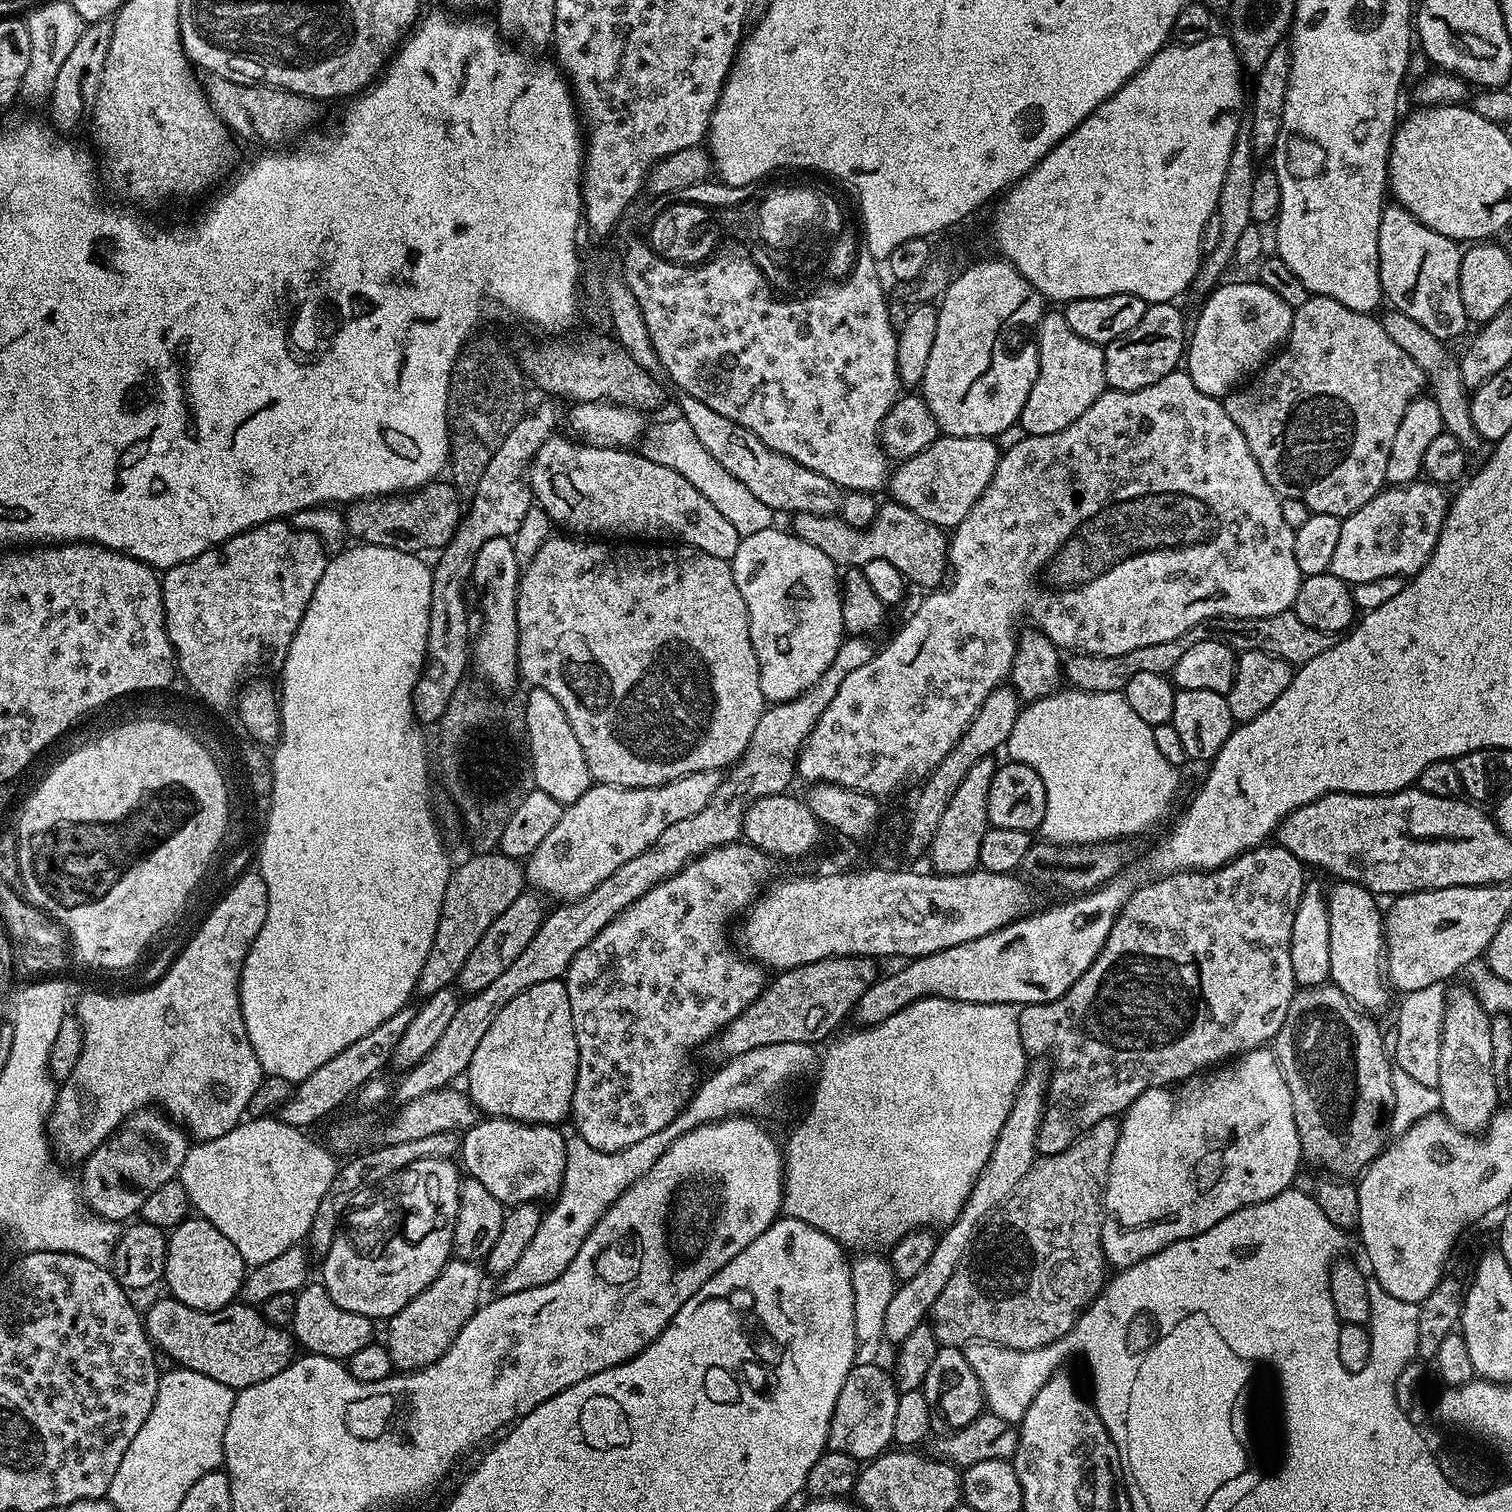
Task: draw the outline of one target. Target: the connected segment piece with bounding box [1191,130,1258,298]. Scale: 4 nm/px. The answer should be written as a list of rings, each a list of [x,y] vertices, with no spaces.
[[[1241,130],[1236,136],[1236,141],[1230,152],[1230,166],[1226,170],[1226,178],[1222,178],[1222,194],[1218,194],[1218,206],[1216,214],[1221,216],[1222,234],[1218,241],[1218,246],[1210,250],[1201,259],[1200,269],[1194,279],[1192,279],[1191,291],[1197,292],[1200,298],[1207,297],[1213,289],[1225,279],[1224,271],[1236,259],[1235,251],[1238,242],[1241,241],[1242,234],[1246,228],[1252,224],[1250,218],[1250,193],[1254,187],[1254,178],[1258,171],[1258,164],[1255,164],[1254,153],[1252,151],[1252,137],[1247,131]]]

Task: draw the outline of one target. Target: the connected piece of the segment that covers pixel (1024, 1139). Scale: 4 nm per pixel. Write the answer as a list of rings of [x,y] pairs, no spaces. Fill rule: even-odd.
[[[1033,1059],[1027,1065],[1024,1083],[1016,1092],[1010,1114],[998,1134],[998,1142],[994,1142],[994,1150],[982,1174],[976,1179],[968,1203],[964,1205],[955,1222],[947,1225],[939,1233],[934,1254],[930,1254],[930,1262],[926,1262],[926,1266],[922,1266],[922,1270],[918,1270],[914,1278],[903,1281],[897,1287],[894,1298],[886,1310],[884,1340],[887,1343],[892,1343],[892,1346],[899,1345],[900,1341],[905,1340],[919,1324],[929,1319],[934,1302],[938,1302],[938,1294],[946,1290],[946,1282],[954,1278],[954,1272],[960,1264],[965,1263],[968,1253],[972,1251],[972,1241],[976,1239],[978,1229],[1000,1205],[1005,1204],[1015,1194],[1022,1178],[1026,1178],[1026,1174],[1036,1163],[1036,1139],[1044,1117],[1049,1079],[1050,1068],[1043,1059]]]

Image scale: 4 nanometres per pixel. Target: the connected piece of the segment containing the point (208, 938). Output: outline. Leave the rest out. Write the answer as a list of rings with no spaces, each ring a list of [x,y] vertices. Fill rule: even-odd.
[[[248,870],[237,877],[231,887],[220,896],[216,904],[213,905],[212,911],[201,922],[200,928],[193,934],[192,939],[181,949],[178,957],[159,977],[160,981],[153,988],[144,988],[141,992],[128,992],[125,996],[107,996],[104,992],[85,991],[83,993],[81,1000],[75,1006],[77,1010],[76,1019],[79,1020],[84,1035],[82,1054],[78,1058],[78,1066],[74,1066],[70,1078],[59,1085],[56,1093],[56,1104],[53,1106],[52,1114],[49,1117],[48,1132],[52,1137],[55,1155],[61,1161],[83,1161],[103,1140],[108,1139],[119,1128],[121,1122],[127,1120],[139,1108],[155,1106],[157,1109],[163,1110],[196,1142],[219,1138],[229,1133],[230,1130],[234,1130],[237,1124],[245,1119],[246,1113],[244,1111],[247,1110],[248,1103],[255,1098],[260,1083],[266,1080],[266,1073],[264,1067],[258,1062],[258,1054],[254,1054],[254,1046],[250,1046],[250,1038],[246,1034],[246,1022],[242,1018],[242,1010],[240,1009],[240,971],[254,938],[258,938],[258,930],[262,930],[262,922],[266,922],[267,909],[266,882],[261,878],[259,871]]]

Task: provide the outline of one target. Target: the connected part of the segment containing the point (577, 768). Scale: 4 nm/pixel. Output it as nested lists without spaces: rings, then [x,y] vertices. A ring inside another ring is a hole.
[[[529,687],[528,697],[522,700],[526,730],[528,731],[528,753],[532,755],[532,778],[539,791],[550,794],[559,804],[573,804],[594,781],[590,766],[586,766],[586,754],[582,754],[582,745],[566,718],[562,705],[546,690]]]

